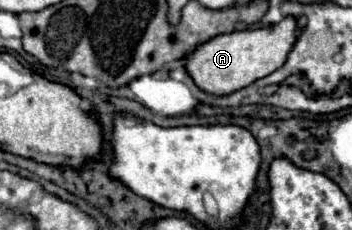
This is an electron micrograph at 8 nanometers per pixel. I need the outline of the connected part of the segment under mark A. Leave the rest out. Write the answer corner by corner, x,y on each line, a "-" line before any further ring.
289,16
283,18
279,24
267,28
221,34
211,38
209,42
199,44
193,52
189,52
185,56
185,68
197,84
197,88
201,88
203,92
213,96
229,96
281,68
295,44
295,32
297,22

